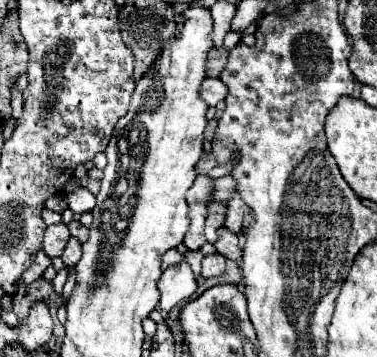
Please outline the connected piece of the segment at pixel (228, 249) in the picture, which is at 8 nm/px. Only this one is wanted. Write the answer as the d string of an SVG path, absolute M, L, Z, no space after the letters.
M220 228L218 230L218 242L214 246L216 246L218 254L224 254L226 258L230 258L234 262L240 262L242 250L238 246L238 238L228 228Z

